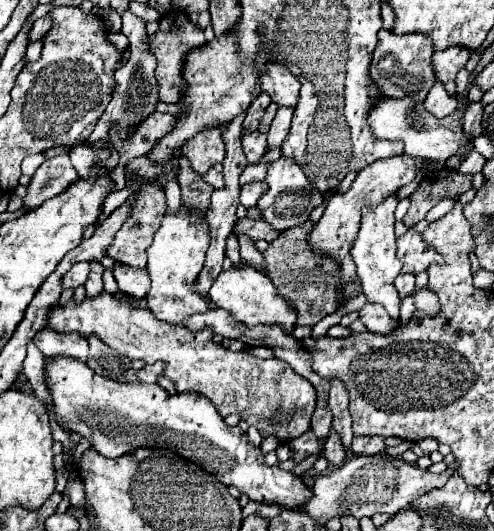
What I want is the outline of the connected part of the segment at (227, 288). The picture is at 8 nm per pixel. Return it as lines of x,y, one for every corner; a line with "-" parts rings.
230,266
228,270
222,270
218,278
214,280
210,288
210,300
218,306
224,308
234,320
246,324
248,328
254,328
256,324
280,324
288,332
292,332
294,322
296,322
296,312
288,304
286,298
280,294
276,296
274,284
264,276
262,270
252,268
252,266

